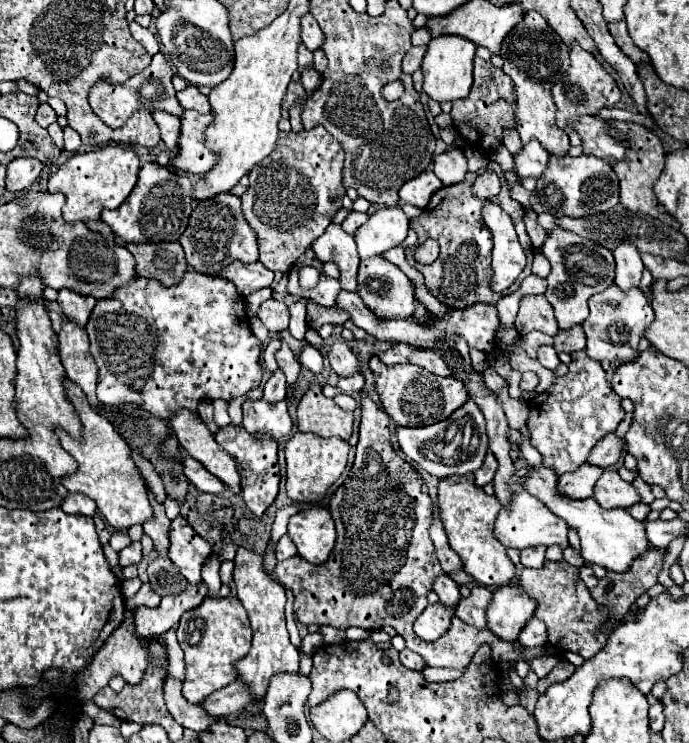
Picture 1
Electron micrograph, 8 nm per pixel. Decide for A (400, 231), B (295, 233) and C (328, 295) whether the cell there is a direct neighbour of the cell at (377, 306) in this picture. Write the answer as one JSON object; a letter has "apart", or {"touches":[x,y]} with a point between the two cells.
{"A":{"touches":[370,257]},"B":"apart","C":"apart"}

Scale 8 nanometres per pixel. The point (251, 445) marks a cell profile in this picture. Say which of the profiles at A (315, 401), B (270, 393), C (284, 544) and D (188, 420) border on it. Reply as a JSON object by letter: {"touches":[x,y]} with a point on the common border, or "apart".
{"A":"apart","B":"apart","C":"apart","D":{"touches":[232,459]}}

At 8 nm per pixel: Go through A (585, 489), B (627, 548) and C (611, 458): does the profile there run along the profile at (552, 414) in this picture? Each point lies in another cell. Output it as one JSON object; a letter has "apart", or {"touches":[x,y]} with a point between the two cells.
{"A":{"touches":[572,471]},"B":{"touches":[551,467]},"C":{"touches":[597,442]}}

